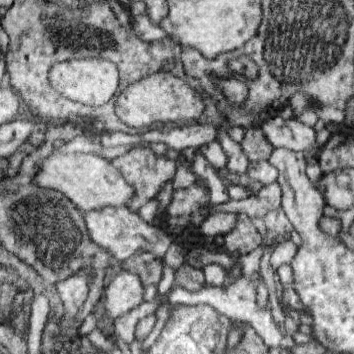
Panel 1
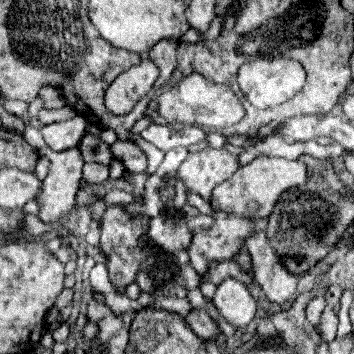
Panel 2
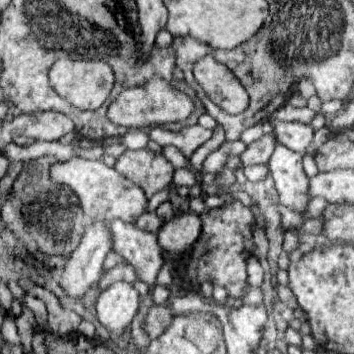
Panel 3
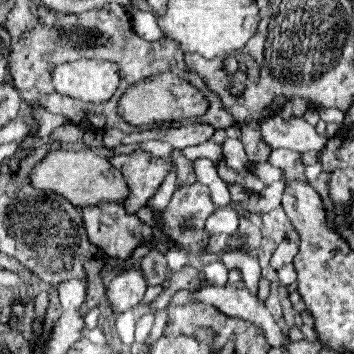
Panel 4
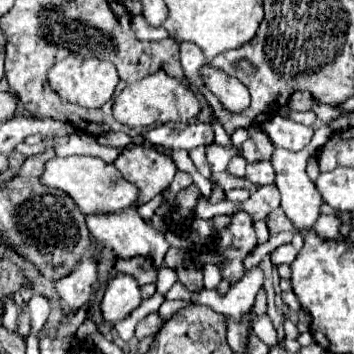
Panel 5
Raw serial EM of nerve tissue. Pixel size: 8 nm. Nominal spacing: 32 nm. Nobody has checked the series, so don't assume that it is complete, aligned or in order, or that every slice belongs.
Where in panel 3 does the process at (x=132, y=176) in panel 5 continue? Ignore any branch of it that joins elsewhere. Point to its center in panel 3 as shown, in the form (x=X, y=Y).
(x=151, y=171)

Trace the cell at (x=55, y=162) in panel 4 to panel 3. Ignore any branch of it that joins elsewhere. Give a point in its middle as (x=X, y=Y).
(x=103, y=195)

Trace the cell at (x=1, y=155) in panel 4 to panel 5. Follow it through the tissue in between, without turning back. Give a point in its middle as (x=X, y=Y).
(x=12, y=133)

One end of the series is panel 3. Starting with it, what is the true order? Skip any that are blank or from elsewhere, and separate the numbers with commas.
3, 2, 5, 1, 4

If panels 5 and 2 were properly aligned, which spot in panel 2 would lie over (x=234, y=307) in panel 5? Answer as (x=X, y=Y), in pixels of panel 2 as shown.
(x=119, y=307)

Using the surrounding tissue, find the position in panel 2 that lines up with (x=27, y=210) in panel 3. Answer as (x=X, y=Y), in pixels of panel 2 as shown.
(x=326, y=210)

